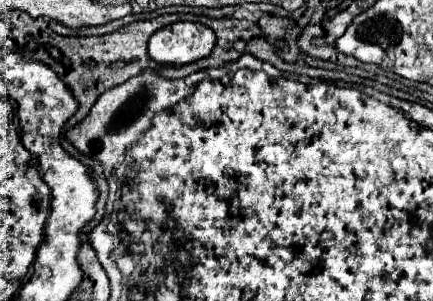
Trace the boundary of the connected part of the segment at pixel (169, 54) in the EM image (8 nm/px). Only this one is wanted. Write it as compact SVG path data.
M172 23L148 41L148 55L158 63L184 65L198 61L216 47L216 33L202 23Z

